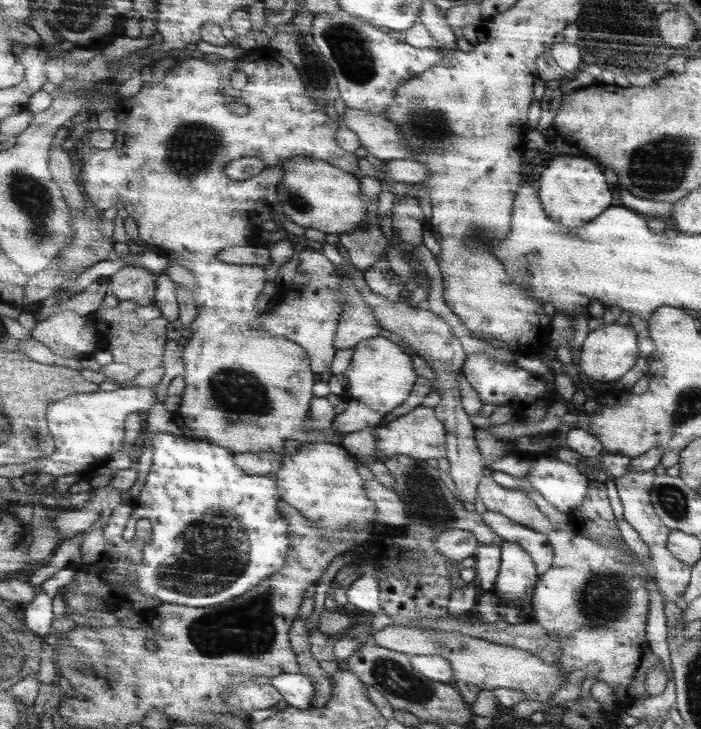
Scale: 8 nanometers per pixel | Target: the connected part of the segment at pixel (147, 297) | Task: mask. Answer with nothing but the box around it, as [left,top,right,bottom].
[107,254,157,306]

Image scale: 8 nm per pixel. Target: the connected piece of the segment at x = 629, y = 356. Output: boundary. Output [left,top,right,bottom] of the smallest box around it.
[581,324,641,384]

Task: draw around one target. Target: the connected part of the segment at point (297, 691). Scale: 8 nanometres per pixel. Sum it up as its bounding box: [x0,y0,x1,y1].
[273,672,317,710]

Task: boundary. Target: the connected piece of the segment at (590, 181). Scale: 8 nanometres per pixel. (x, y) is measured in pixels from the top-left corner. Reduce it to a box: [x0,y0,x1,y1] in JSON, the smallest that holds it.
[541,158,613,228]

